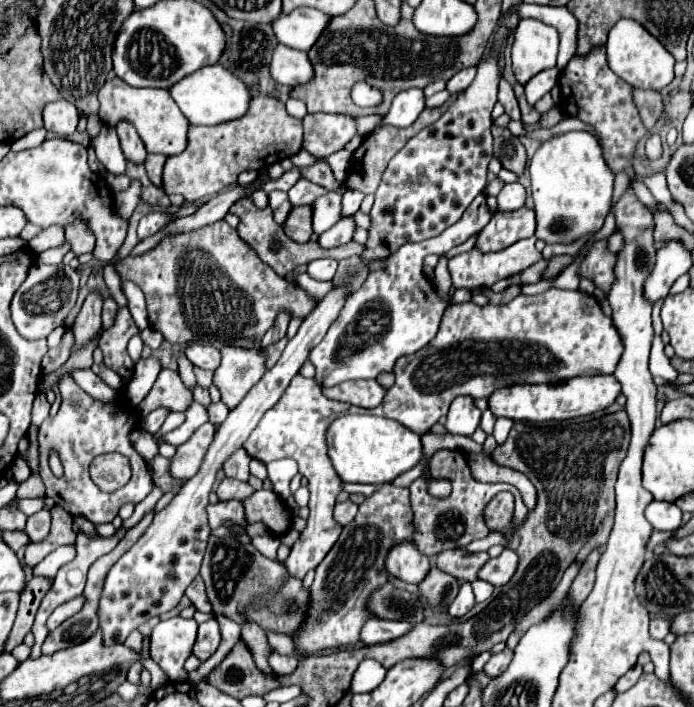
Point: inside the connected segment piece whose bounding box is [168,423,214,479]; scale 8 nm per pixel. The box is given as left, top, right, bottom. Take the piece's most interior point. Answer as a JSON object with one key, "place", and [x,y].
{"place":[184,465]}

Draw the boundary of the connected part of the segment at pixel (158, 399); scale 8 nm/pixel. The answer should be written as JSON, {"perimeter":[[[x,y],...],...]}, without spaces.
{"perimeter":[[[162,369],[148,397],[136,407],[142,417],[146,417],[156,407],[168,407],[174,411],[186,411],[192,401],[192,393],[182,383],[180,375],[170,369]]]}

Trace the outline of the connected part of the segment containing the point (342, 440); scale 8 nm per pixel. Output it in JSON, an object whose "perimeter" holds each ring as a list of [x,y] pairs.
{"perimeter":[[[342,415],[326,429],[328,457],[344,483],[390,483],[400,473],[412,469],[422,457],[420,435],[402,427],[398,421],[372,415]]]}

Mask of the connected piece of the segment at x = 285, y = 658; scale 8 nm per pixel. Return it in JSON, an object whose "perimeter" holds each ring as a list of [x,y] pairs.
{"perimeter":[[[272,651],[272,653],[268,655],[268,665],[270,665],[276,673],[280,673],[280,675],[288,675],[290,671],[294,671],[294,667],[298,665],[298,661],[296,661],[296,657],[292,657],[292,655],[280,655],[280,653]]]}

